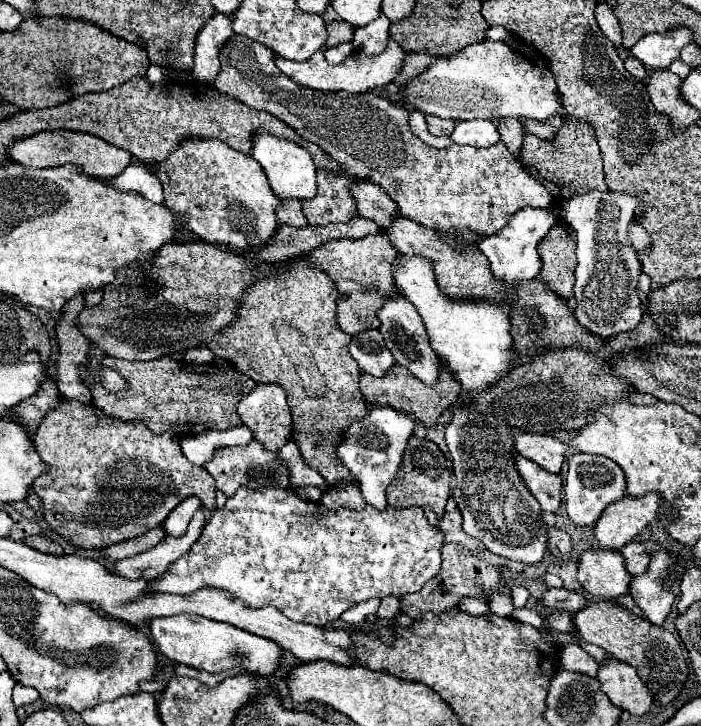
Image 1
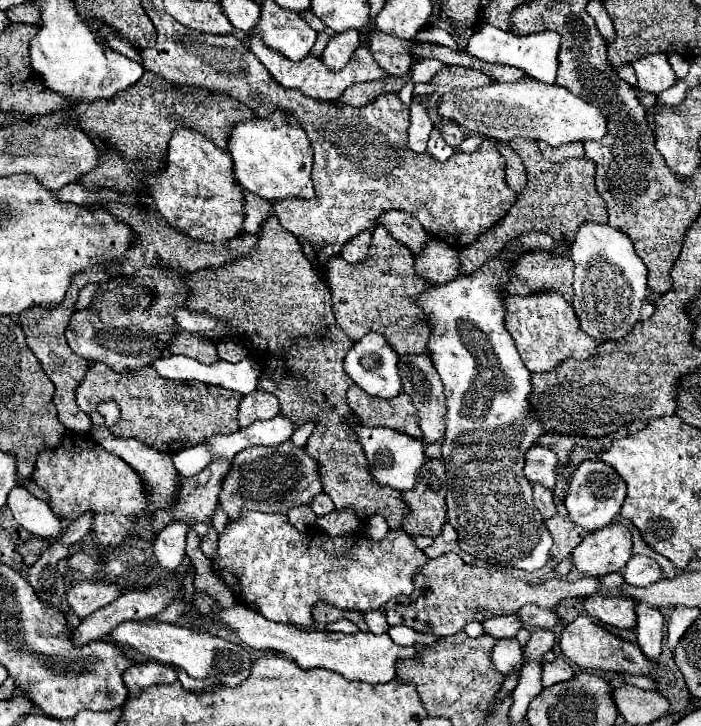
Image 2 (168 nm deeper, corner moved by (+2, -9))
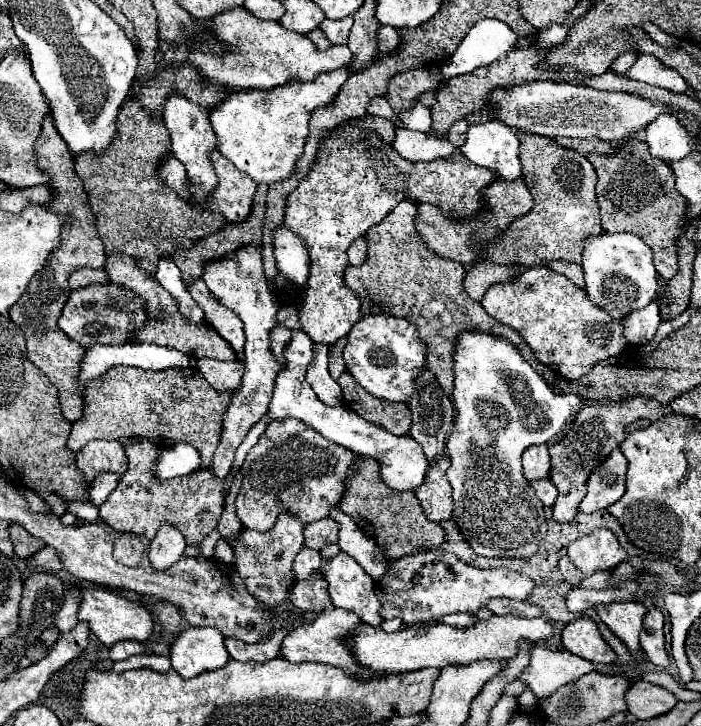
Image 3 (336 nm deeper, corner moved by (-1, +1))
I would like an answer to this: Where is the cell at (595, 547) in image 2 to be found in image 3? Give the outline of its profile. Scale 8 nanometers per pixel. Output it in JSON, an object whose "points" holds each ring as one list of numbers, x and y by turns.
{"points":[[599,528,591,532,591,536,571,542,567,558,575,564,577,570,583,572,583,576,591,576,597,570,613,570,619,562,625,560,625,550,619,546,613,532]]}

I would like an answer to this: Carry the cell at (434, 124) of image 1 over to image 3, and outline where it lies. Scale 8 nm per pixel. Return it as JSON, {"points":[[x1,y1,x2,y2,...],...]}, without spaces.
{"points":[[459,120,459,122,455,122,455,124,449,128,449,132,447,132,449,142,451,142,451,144,455,144,457,148,459,148,459,146,463,146,463,144,465,144,465,140,467,140,467,128,469,128,467,120]]}

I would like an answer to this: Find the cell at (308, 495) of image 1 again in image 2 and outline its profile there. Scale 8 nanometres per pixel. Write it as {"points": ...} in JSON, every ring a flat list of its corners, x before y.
{"points":[[290,440,280,446,250,446,238,452,232,460,230,474,222,482,220,490,220,508,228,514,230,520,240,518,240,508,260,510,260,512,288,512,288,520,298,530,306,530,316,522,316,514,310,508,312,496,322,492,316,460,312,460,304,448,294,446]]}

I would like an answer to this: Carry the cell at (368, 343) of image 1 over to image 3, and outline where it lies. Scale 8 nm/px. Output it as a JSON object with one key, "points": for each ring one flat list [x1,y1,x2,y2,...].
{"points":[[389,314,363,316,347,334,343,348,343,360,347,372,375,398,389,402,409,404,415,392,415,378,427,368,427,346,421,340,415,324,405,318]]}

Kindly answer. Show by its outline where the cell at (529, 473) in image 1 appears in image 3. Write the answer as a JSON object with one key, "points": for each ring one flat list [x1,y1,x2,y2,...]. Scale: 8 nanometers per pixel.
{"points":[[543,478,543,480,531,482,531,486,533,486,537,498,543,502,543,506,545,506,545,508,551,508,553,502,555,502,555,498,557,498,557,488,555,488,555,484,553,484,549,478]]}

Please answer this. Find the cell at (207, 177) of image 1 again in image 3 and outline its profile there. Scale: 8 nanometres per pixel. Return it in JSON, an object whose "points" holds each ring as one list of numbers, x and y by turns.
{"points":[[169,94,169,98,163,104,163,120,171,136,171,152,187,168,191,180,191,194,193,194,191,200,203,204,211,188,215,188,217,184,215,170,209,162,211,150,215,150,215,132,211,132,211,124,207,124,207,110,187,100,183,94]]}

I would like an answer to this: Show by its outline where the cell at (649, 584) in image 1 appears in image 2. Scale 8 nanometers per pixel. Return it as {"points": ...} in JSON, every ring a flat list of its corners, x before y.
{"points":[[638,602,636,604,636,640,644,648,646,658,656,660,660,656,664,616,658,608]]}

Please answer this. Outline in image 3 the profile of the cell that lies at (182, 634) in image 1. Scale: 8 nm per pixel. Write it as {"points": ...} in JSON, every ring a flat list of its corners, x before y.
{"points":[[79,588,81,590,81,602,77,610,79,622,87,622,91,632,105,644,113,646,115,642,121,640,137,640,137,642,147,642,153,634,153,620,147,608,129,602,117,594,111,594,109,590,101,588]]}

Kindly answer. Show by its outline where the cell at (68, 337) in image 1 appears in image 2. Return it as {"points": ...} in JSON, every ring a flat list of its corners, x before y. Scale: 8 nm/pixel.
{"points":[[94,266,94,268,88,268,88,270,82,270,80,274,76,274,76,278,72,280,72,286,68,288,68,294,62,302,62,306,58,306,56,310,40,310,40,306,34,306,32,310,26,310,24,314,20,314,20,326,26,334,26,342,30,346,30,350,36,354,36,358,40,360,46,376,54,382,56,386,56,392,54,392,54,406,58,410,58,418,60,422,68,428,68,430,74,430,74,432,90,432,92,428,92,420,88,414,84,414,78,404,76,404,76,388,78,384,82,382,86,370,88,370,88,360,78,356,76,352,72,352,72,348,68,346,66,342,66,336,64,336,64,330,70,322,70,316,74,314,74,306,76,306,76,300,78,300,78,292,90,284,90,282,104,282,108,280,108,274,104,270,100,270,100,266]]}

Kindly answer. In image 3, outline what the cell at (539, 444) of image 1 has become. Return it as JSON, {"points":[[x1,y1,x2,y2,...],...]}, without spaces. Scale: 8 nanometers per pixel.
{"points":[[531,446,523,452,523,476,533,482,549,476,549,452,547,446]]}

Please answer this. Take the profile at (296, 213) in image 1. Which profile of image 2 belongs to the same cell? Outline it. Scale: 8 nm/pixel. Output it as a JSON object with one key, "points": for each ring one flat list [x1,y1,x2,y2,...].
{"points":[[244,190,246,196,246,218,244,218,244,230,250,234,256,234,262,230,264,222,274,214,274,204,266,198,248,194]]}

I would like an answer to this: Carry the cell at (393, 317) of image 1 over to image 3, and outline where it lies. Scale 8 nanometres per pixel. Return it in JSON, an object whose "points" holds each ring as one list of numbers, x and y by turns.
{"points":[[425,370,417,384,415,384,415,394,411,396,409,400,409,410,411,410,411,430,409,430,409,436,421,444,423,448,423,454,427,458,427,462,435,462,439,460,439,456,443,454,445,450,445,440,447,436,451,434,451,428,453,428,453,402,447,394,443,394,443,390,439,388,439,382,435,380,433,372,431,370]]}

